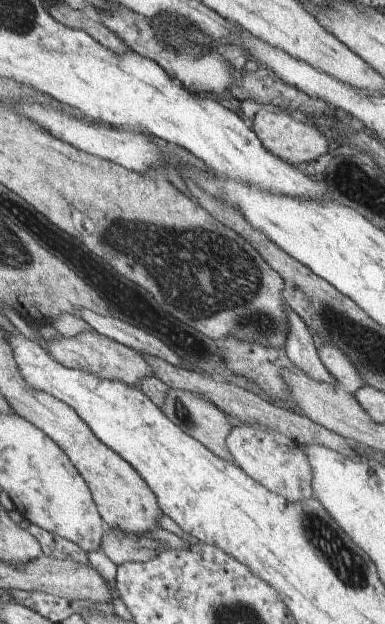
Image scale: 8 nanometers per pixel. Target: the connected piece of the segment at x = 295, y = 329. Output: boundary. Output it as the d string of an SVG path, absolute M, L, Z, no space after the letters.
M288 303L285 304L285 313L289 321L285 349L291 361L313 379L336 384L335 379L320 360L312 332L306 323Z

